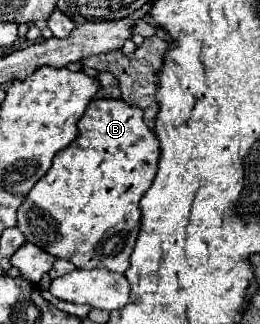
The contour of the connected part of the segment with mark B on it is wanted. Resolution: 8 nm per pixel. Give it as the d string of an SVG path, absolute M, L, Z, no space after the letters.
M92 100L78 122L80 134L76 140L54 156L52 168L26 194L18 208L18 228L28 242L46 250L54 258L70 260L76 268L106 268L124 272L140 230L140 198L150 188L158 170L158 138L148 130L138 106L124 100Z

